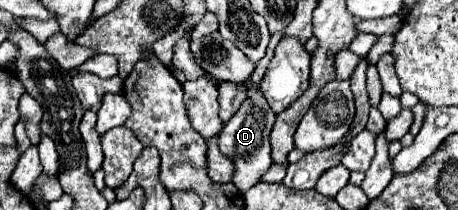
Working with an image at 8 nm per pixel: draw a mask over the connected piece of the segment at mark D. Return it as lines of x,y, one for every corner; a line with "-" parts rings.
252,91
248,99
242,103
238,113
224,125
224,129
218,135
220,151
232,159
234,163
234,175
232,183
238,187
240,193
246,193
250,187
262,181
262,175
270,169
272,157
270,157
270,131
274,125
274,111
270,111
270,105
266,105
266,99
262,97
262,91

